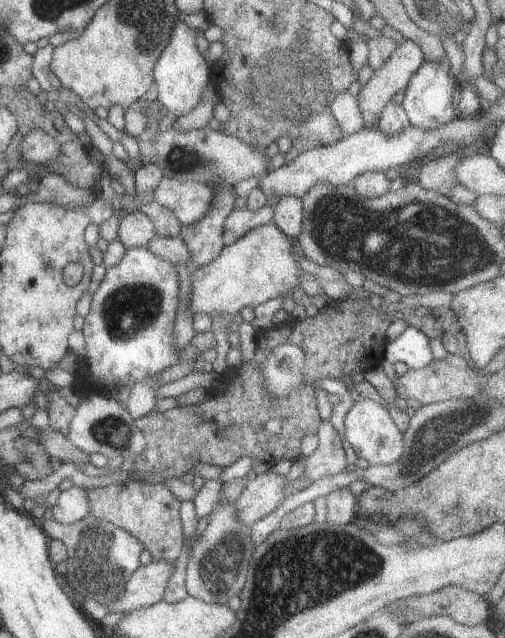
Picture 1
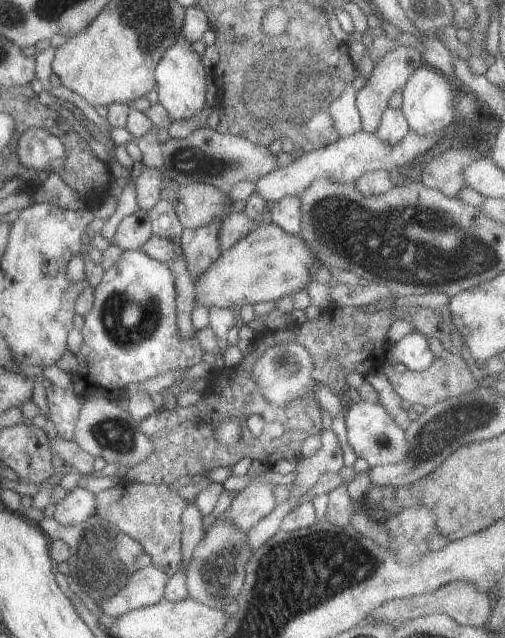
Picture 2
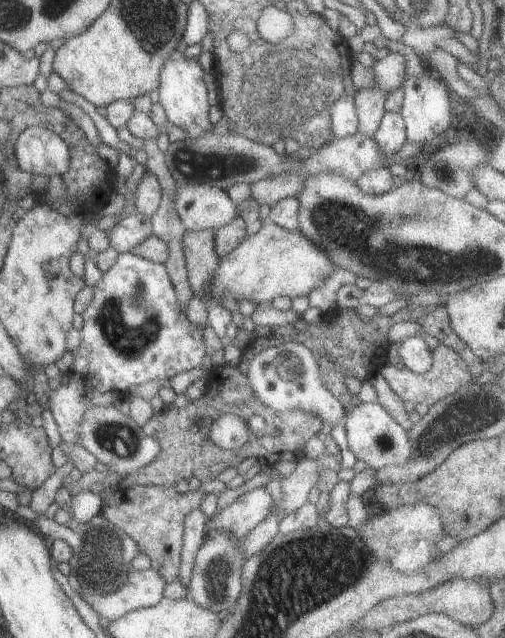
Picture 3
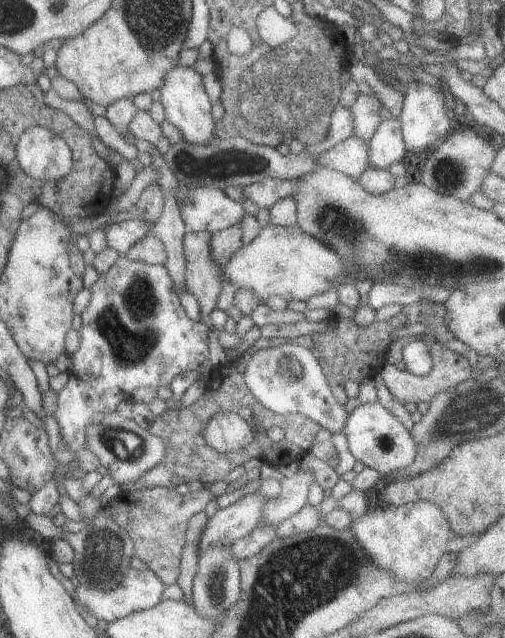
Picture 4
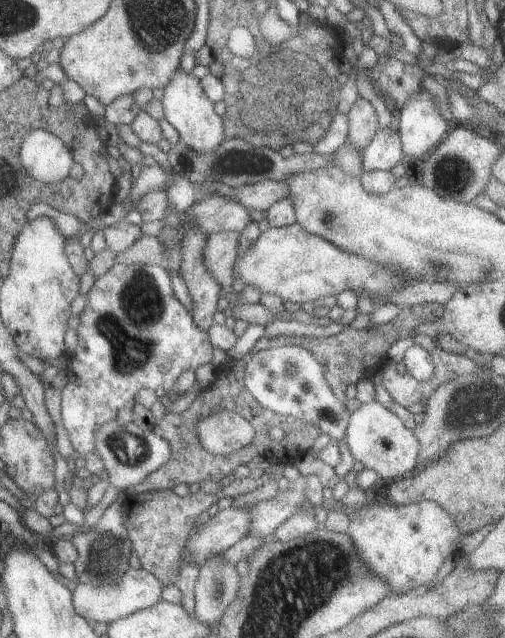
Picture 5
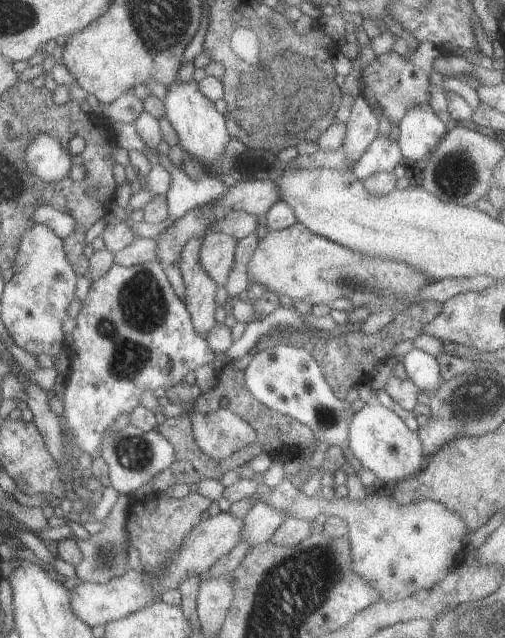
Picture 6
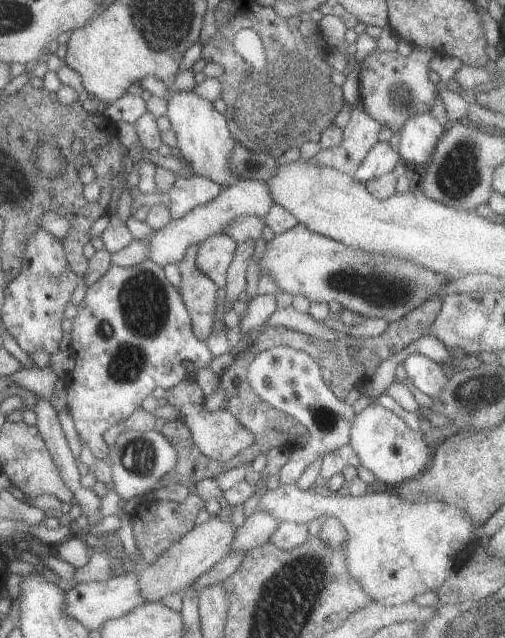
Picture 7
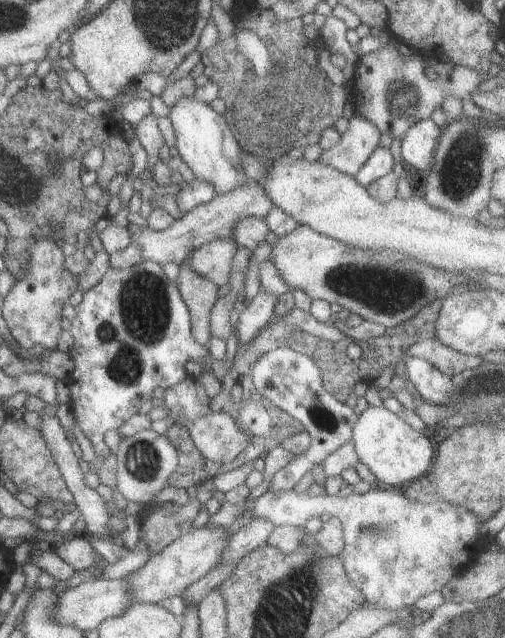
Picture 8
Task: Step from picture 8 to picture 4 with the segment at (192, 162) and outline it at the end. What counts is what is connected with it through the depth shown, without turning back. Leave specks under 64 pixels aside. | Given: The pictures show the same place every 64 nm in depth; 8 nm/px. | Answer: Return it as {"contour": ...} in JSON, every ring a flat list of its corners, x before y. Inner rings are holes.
{"contour":[[177,62,162,77,158,102,165,112,164,121,172,125,181,135,182,140,192,144,206,143,215,136,214,122,210,116,211,104,202,84,202,75,191,67,183,67]]}

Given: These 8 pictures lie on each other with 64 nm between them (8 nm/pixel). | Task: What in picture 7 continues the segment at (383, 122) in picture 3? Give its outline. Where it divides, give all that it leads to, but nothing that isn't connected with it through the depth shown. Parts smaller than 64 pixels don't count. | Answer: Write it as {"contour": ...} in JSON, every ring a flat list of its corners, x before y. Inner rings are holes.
{"contour":[[375,142,365,158,361,160,359,168,355,170,352,177,360,183,377,178,382,174,392,171,393,168,402,162,400,156,389,146,388,142]]}

